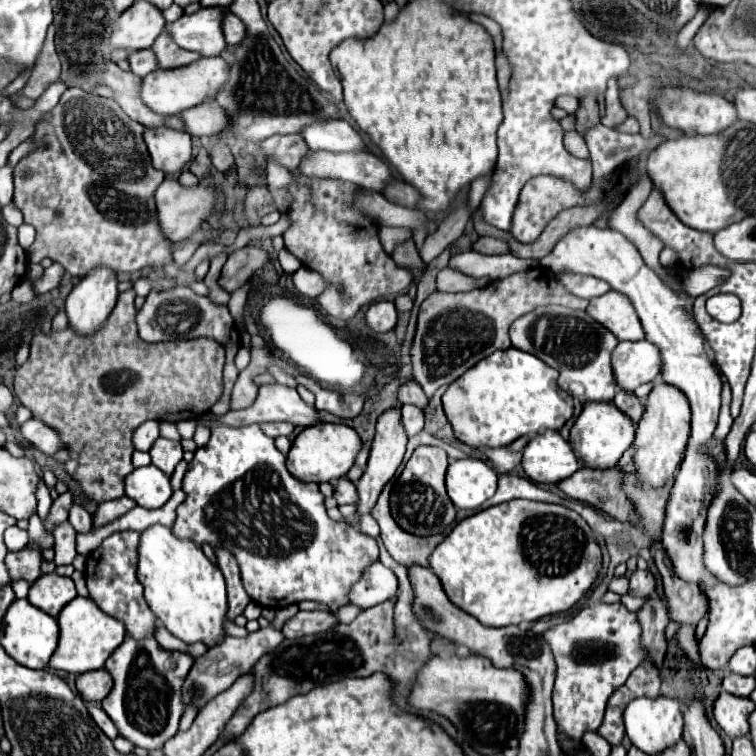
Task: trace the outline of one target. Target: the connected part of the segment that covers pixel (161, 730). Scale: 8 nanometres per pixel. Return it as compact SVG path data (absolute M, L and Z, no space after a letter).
M126 637L122 641L122 647L118 647L106 661L106 671L112 675L114 687L102 701L102 709L116 723L122 737L152 751L162 749L164 743L176 735L184 713L180 699L182 683L192 663L194 659L190 655L162 649L154 637L146 637L142 641Z

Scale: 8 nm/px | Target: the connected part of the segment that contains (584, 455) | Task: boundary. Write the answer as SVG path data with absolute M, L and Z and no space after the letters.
M586 403L574 427L570 429L570 447L584 467L610 469L616 467L622 453L634 441L634 423L614 403Z

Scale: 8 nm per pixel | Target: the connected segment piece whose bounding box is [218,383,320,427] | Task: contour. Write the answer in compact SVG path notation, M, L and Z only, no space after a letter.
M280 383L262 385L260 393L252 407L242 409L238 413L226 413L218 417L220 423L238 427L266 421L286 421L292 425L310 427L320 421L320 413L314 405L306 405L296 389L290 389Z

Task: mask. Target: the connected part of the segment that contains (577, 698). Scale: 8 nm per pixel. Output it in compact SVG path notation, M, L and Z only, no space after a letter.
M598 603L594 607L582 609L574 619L556 625L554 629L544 633L544 639L550 643L554 659L556 659L556 683L554 683L554 719L558 725L558 733L570 737L574 741L582 741L586 731L596 731L604 719L608 697L624 685L628 675L644 661L646 649L640 641L640 623L636 613L628 611L622 603Z

